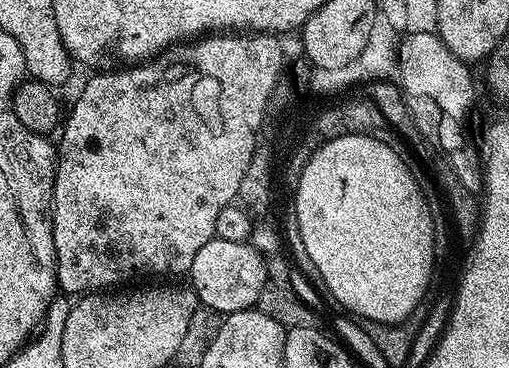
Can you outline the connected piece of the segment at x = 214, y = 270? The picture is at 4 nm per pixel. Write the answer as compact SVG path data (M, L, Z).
M215 237L207 241L207 245L199 249L199 253L195 253L195 261L191 261L187 279L202 308L210 307L213 311L221 311L222 316L227 316L237 311L256 308L260 294L267 286L265 275L266 256L255 246L239 241L223 241Z

